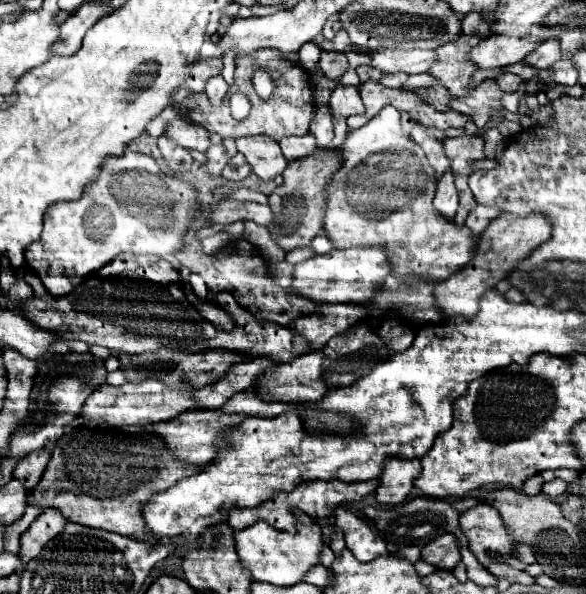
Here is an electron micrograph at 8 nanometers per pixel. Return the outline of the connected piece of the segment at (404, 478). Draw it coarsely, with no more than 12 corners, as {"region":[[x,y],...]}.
{"region":[[389,457],[375,501],[397,505],[407,499],[419,475],[419,459]]}

